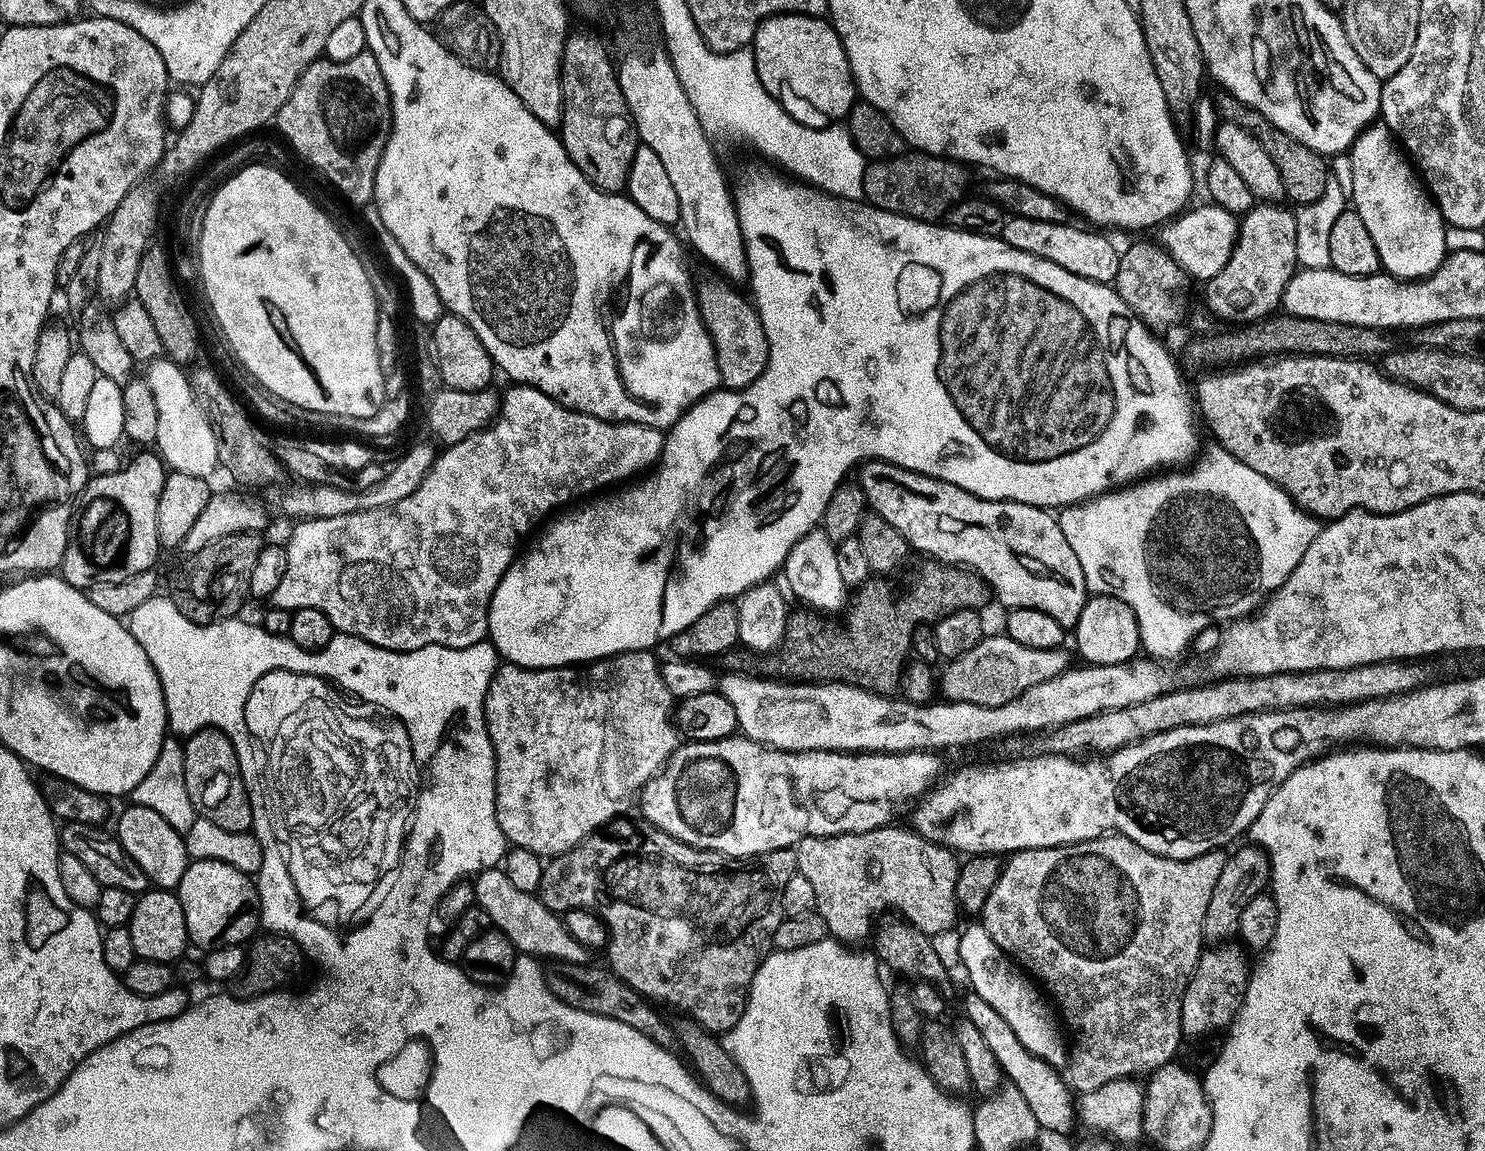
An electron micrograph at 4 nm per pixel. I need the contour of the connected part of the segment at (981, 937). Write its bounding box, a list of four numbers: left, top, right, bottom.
[961,926,1070,1069]

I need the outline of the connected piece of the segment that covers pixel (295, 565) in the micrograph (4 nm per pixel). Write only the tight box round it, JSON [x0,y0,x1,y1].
[270,386,665,652]

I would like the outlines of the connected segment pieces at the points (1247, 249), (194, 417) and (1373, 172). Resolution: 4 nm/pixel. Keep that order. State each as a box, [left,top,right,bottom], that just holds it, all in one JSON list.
[[1206,203,1298,326],[146,360,220,480],[1350,126,1449,282]]

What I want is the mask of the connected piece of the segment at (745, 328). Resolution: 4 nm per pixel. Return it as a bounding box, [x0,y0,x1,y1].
[699,279,768,392]

